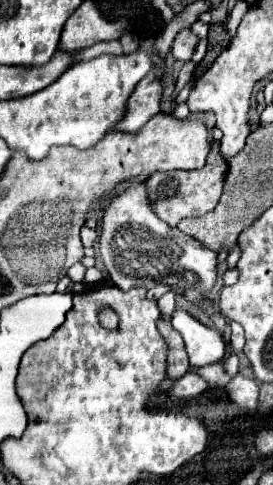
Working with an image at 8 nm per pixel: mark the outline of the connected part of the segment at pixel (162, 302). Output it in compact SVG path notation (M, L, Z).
M166 292L166 294L158 300L158 308L160 308L162 314L172 314L172 312L174 312L174 306L176 306L176 304L174 304L174 296L176 296L174 292Z

